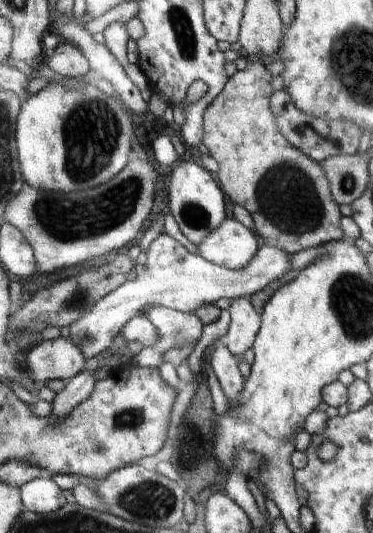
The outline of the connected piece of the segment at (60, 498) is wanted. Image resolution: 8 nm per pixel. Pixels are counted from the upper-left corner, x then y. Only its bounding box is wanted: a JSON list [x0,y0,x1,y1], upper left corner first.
[21,476,72,514]

